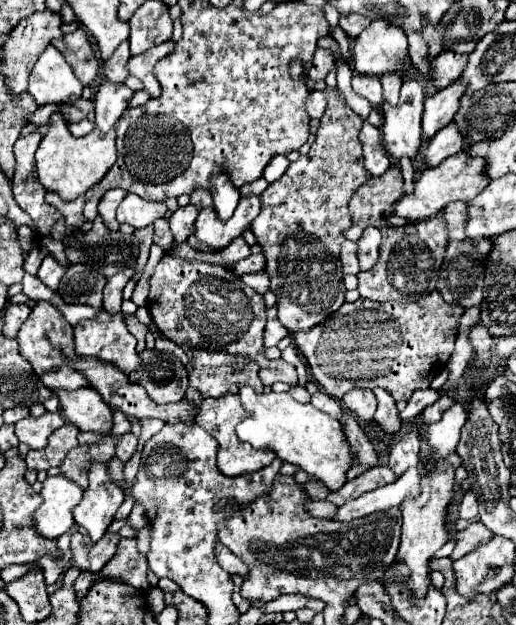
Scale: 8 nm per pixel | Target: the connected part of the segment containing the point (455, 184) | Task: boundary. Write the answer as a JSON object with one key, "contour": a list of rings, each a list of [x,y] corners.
{"contour":[[[461,151],[455,157],[449,157],[447,161],[443,161],[435,169],[425,169],[415,179],[413,193],[403,195],[395,203],[393,213],[397,217],[407,219],[407,221],[423,221],[423,219],[429,219],[429,217],[441,213],[451,201],[471,201],[489,183],[489,181],[483,181],[483,177],[479,177],[479,169],[483,169],[483,161],[469,161],[467,163],[465,151]]]}

